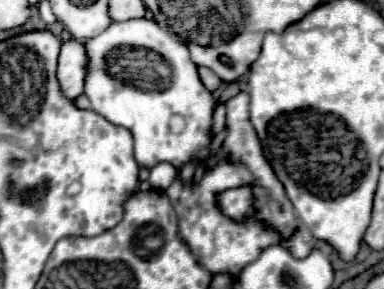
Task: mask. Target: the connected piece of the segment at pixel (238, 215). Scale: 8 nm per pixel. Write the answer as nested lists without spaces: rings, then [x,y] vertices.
[[[238,187],[238,189],[230,189],[230,191],[224,191],[220,197],[220,207],[222,211],[240,221],[240,219],[246,219],[252,215],[254,211],[254,205],[252,205],[252,193],[248,187]]]

